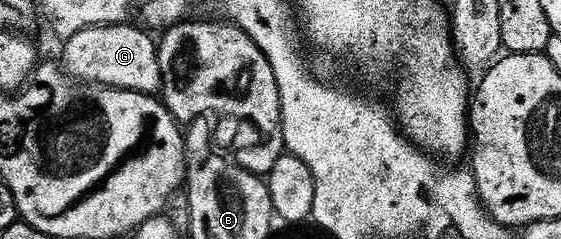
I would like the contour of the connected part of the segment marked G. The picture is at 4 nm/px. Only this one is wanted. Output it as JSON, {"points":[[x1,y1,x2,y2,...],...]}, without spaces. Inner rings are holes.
{"points":[[130,23,93,24,65,37,61,41,61,67,74,79,87,80,90,84,107,84,113,88,127,88,133,92,157,93,162,78,157,61,158,46,155,37,150,37,145,32,145,27,137,28]]}

